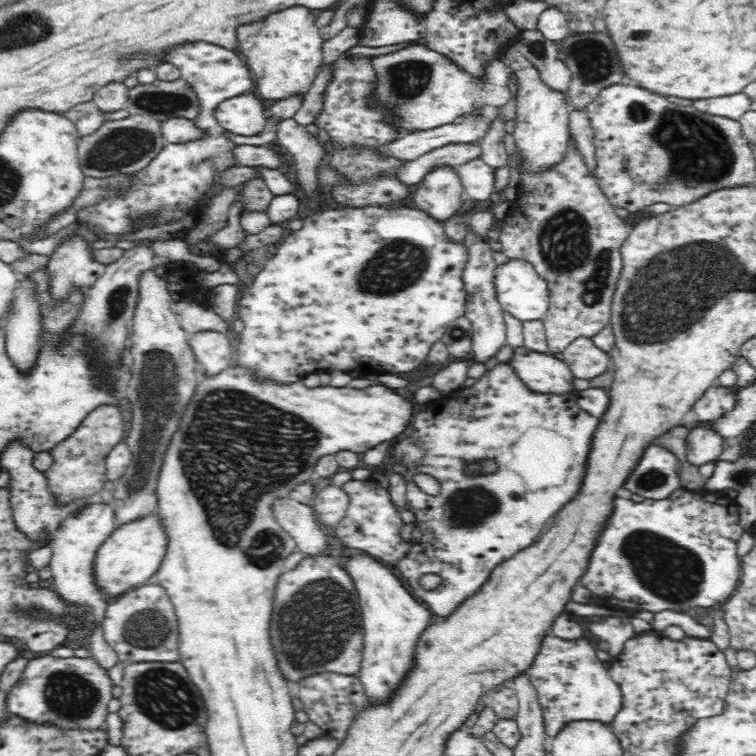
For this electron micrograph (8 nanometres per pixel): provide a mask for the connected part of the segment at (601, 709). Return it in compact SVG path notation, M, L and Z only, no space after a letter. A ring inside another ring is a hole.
M546 636L538 658L533 660L525 674L538 697L545 733L549 739L560 733L569 722L600 721L608 725L623 703L621 688L610 678L610 674L606 674L604 664L596 658L594 648L584 638L570 642L556 636Z

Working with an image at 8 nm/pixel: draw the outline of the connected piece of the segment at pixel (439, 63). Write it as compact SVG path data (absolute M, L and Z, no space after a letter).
M410 45L389 54L368 56L367 60L374 71L374 79L371 80L370 94L363 104L368 109L382 109L382 118L379 120L398 134L401 131L426 131L450 124L475 105L504 106L515 93L508 82L515 70L500 58L489 62L484 81L471 80L462 69L450 64L446 57L430 52L424 45Z

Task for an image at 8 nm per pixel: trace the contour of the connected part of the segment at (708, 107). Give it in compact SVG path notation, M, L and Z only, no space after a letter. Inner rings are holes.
M744 92L714 98L692 100L694 109L714 116L723 116L738 121L740 116L750 110L752 99Z

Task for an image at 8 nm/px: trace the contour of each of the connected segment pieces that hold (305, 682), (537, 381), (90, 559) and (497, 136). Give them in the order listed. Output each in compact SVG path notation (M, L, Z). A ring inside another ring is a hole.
M323 671L321 674L303 676L302 679L293 682L291 688L293 689L292 695L298 696L298 700L302 702L304 706L302 710L308 714L310 721L322 729L323 736L339 740L346 736L351 716L368 700L364 685L356 675Z
M524 347L514 350L514 356L510 360L517 375L525 382L530 390L535 393L566 394L577 392L572 385L574 380L570 367L558 355L536 353Z
M100 500L90 503L82 509L77 516L68 517L53 534L53 541L50 544L52 548L52 558L50 563L50 572L52 576L50 580L54 584L54 592L57 592L64 601L72 602L72 604L80 604L82 606L90 606L92 614L96 619L96 628L90 638L91 653L102 668L106 670L112 669L118 660L118 655L111 646L108 646L104 640L104 632L102 632L102 620L106 616L106 610L109 606L105 591L97 585L96 575L94 575L94 563L97 557L97 550L107 539L109 534L114 532L118 523L116 521L115 511L111 504L107 505Z
M496 117L490 120L490 127L478 140L481 147L481 160L492 169L507 166L508 155L503 144L506 134L504 122Z

